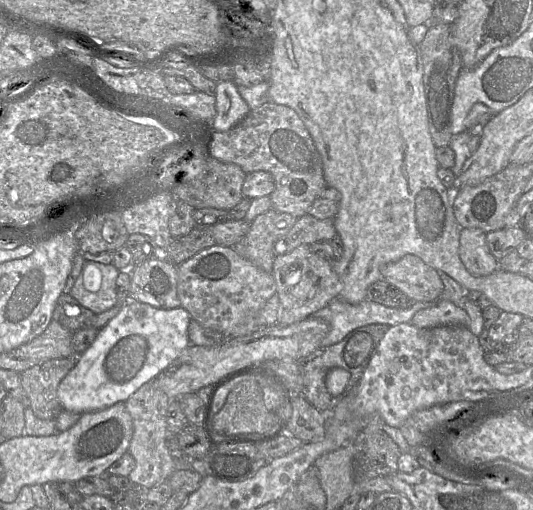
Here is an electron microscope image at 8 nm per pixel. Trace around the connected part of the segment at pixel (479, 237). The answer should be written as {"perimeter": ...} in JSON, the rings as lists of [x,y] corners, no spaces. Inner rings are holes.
{"perimeter":[[[462,228],[460,231],[460,259],[468,272],[477,277],[498,269],[498,260],[489,250],[486,234],[478,228]]]}

